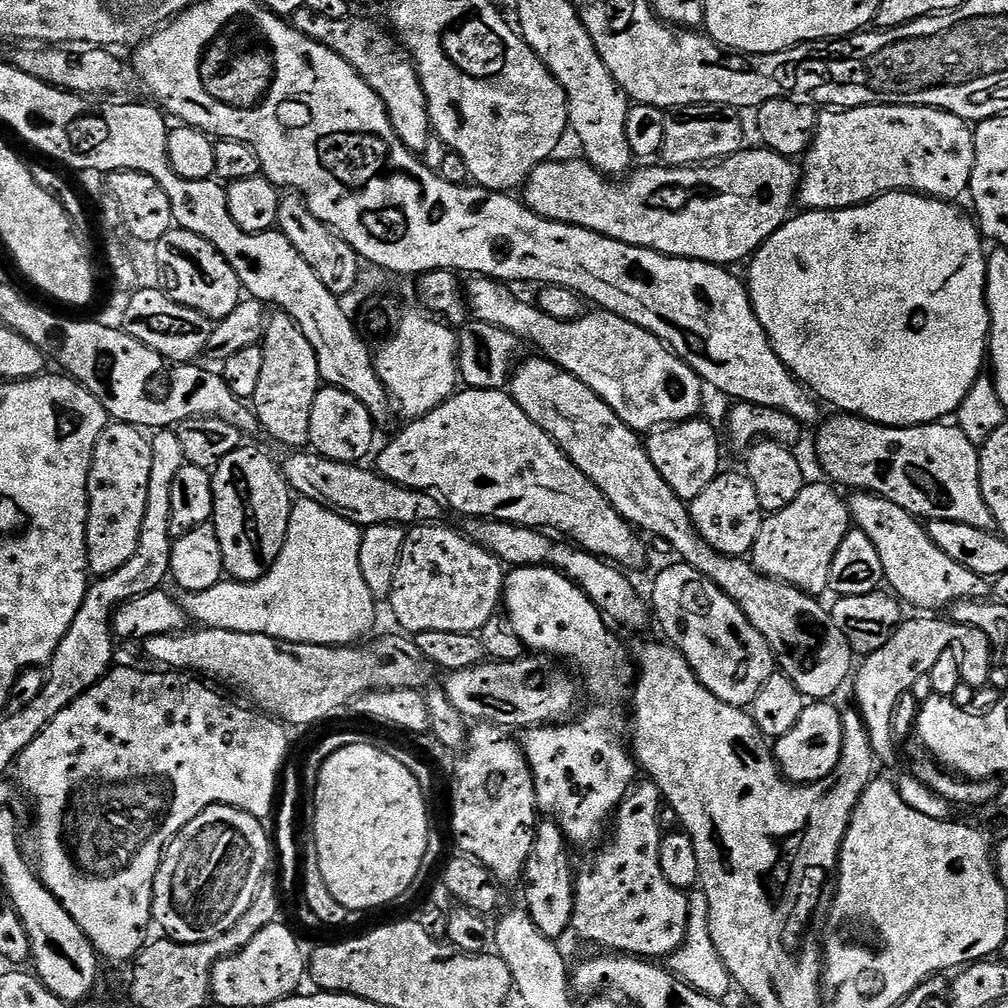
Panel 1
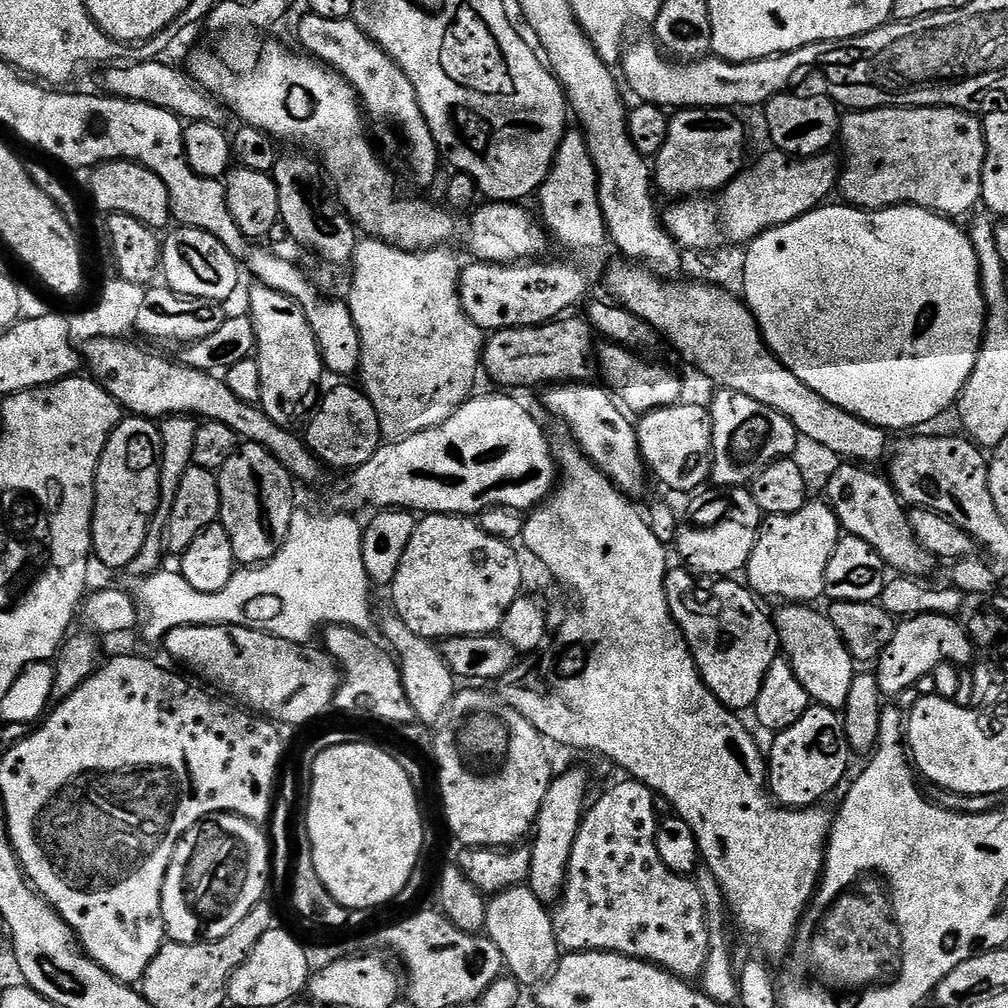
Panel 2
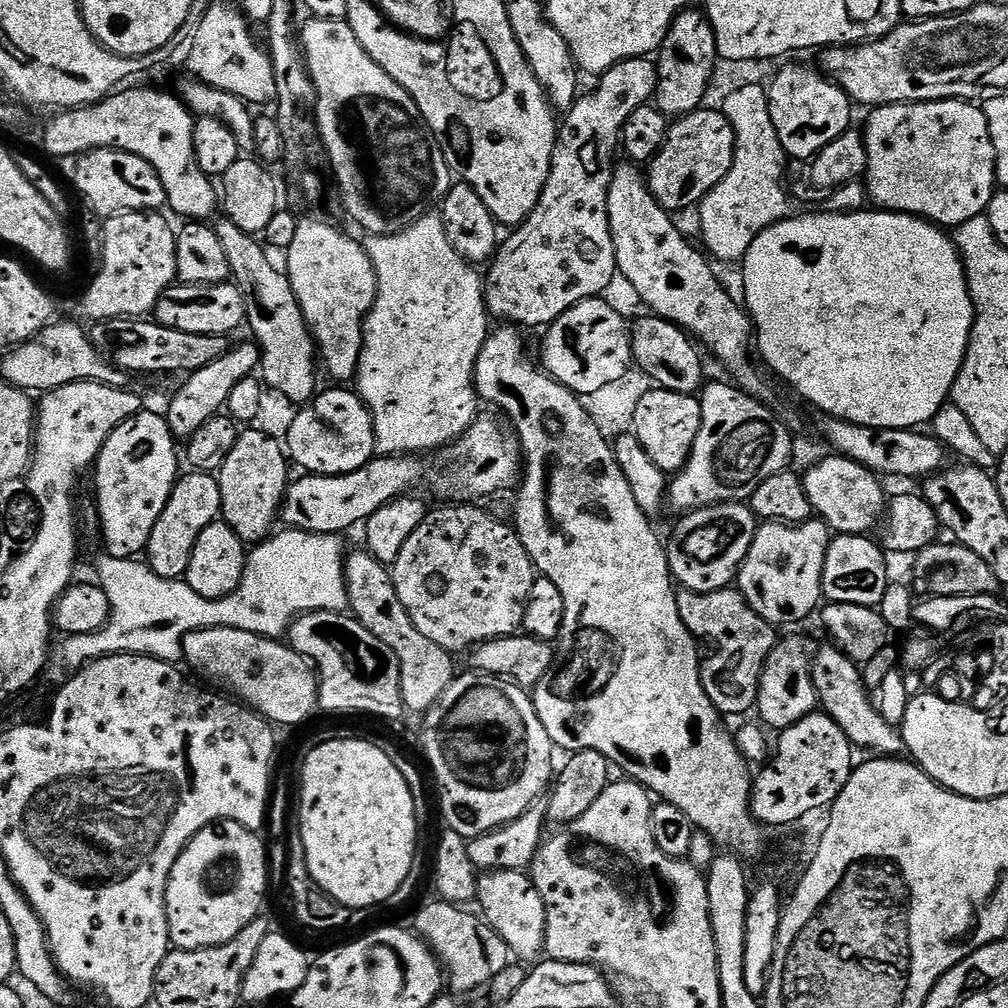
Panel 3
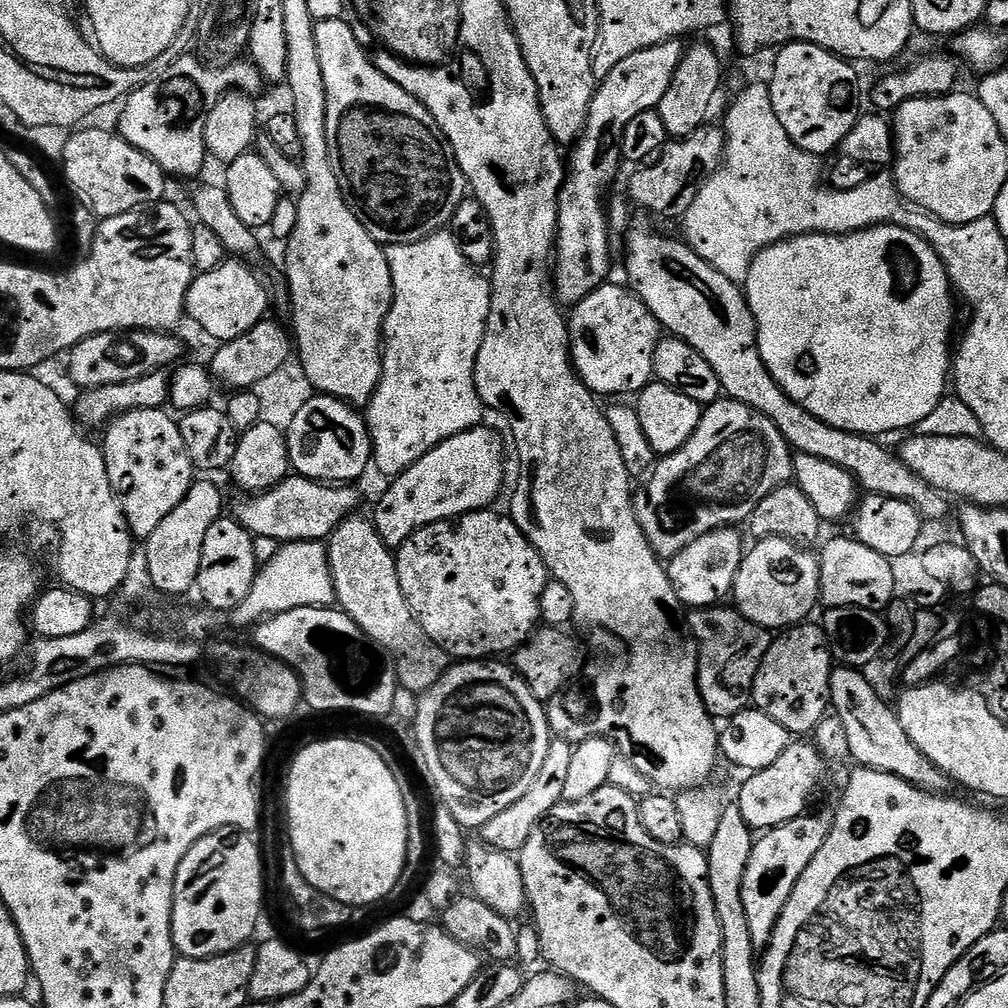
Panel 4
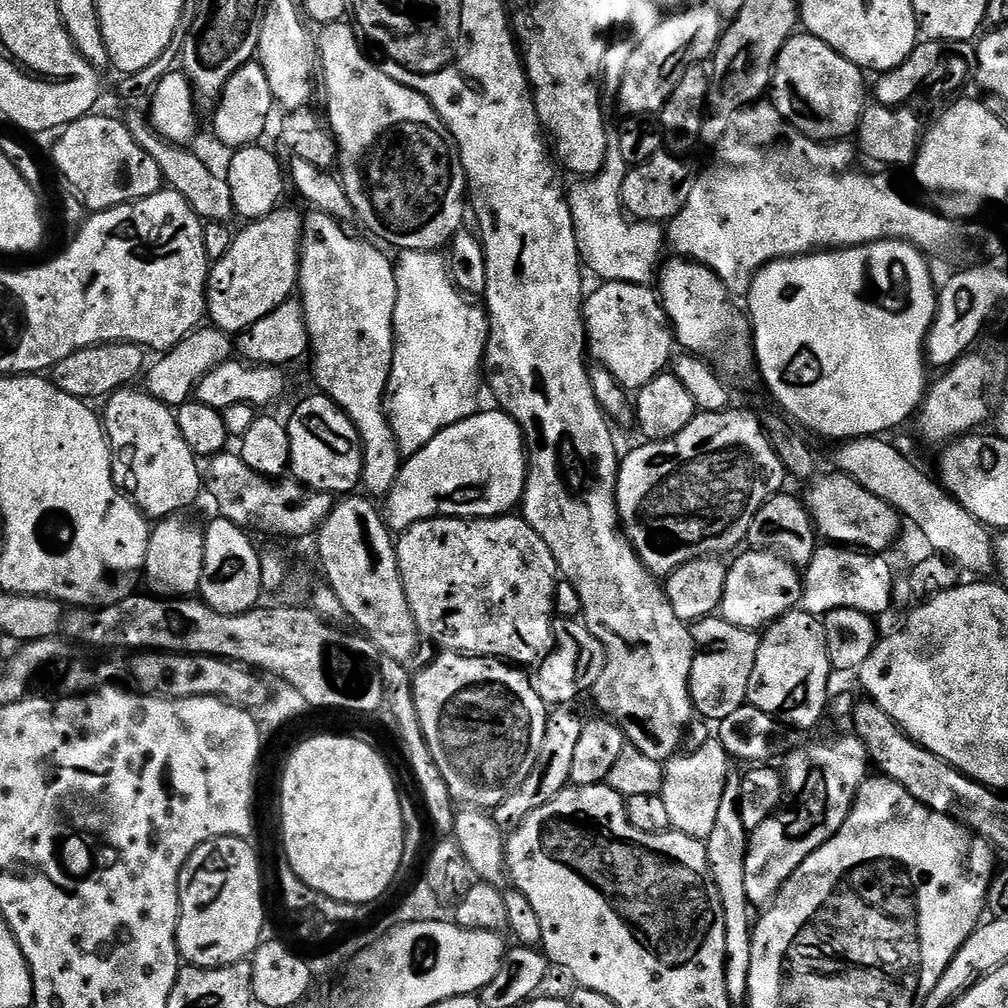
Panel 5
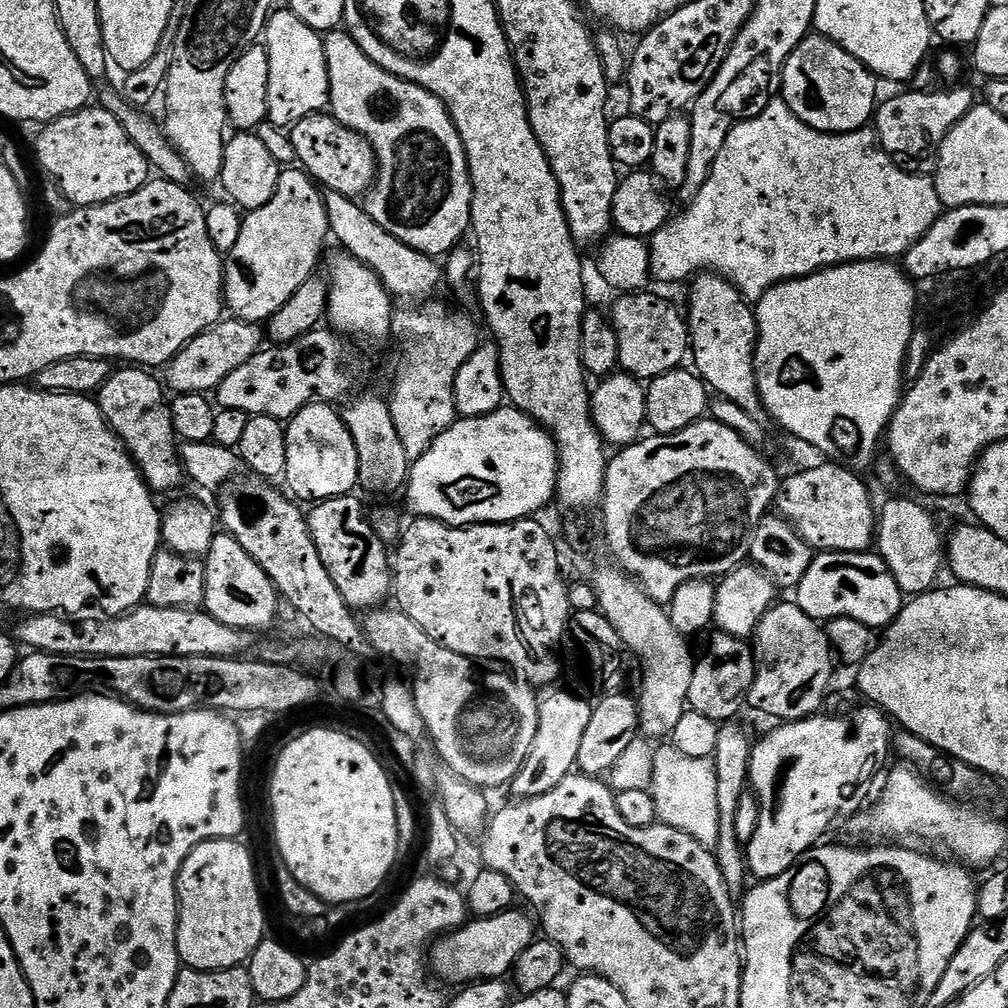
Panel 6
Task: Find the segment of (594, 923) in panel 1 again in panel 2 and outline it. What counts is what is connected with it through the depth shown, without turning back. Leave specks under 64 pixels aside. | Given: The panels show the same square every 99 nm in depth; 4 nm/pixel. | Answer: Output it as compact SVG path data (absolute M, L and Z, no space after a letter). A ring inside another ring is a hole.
M624 778L621 784L614 785L596 805L593 803L585 811L570 854L564 895L555 905L552 925L561 949L569 952L617 952L659 964L676 976L696 978L703 973L708 958L704 896L695 879L680 876L658 858L656 803L658 800L651 788L639 780Z

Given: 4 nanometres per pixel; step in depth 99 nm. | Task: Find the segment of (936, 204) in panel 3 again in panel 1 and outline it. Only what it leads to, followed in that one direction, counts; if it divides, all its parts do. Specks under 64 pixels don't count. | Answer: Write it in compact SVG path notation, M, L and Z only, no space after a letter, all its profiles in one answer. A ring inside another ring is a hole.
M871 104L861 108L821 111L816 118L815 136L802 156L799 207L817 212L835 212L838 208L854 208L869 200L877 200L887 192L918 192L922 196L935 196L937 200L959 201L959 196L968 192L974 170L972 133L969 121L943 112L941 108Z

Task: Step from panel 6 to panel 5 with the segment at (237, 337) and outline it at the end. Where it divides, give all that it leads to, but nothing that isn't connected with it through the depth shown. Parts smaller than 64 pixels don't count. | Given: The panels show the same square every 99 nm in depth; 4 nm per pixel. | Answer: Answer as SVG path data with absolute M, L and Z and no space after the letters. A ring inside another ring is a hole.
M201 326L195 332L191 332L181 344L174 346L170 352L163 353L157 359L160 361L153 368L151 365L147 369L148 385L146 385L146 391L155 400L161 400L163 404L169 406L187 404L195 393L201 378L219 364L226 363L233 352L234 340L229 333L222 332L215 326Z

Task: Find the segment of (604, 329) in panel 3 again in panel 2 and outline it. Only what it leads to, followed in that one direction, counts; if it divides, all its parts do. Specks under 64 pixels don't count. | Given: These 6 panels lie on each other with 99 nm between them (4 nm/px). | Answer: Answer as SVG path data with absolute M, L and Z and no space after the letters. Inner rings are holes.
M583 315L572 316L567 318L557 318L546 324L539 324L537 328L504 328L500 332L491 333L484 341L484 351L482 353L482 372L486 377L489 376L496 384L501 384L501 389L504 390L516 390L512 388L528 388L531 384L540 384L539 386L551 386L557 382L588 382L593 379L594 376L594 348L592 352L592 336L594 337L594 329L591 324Z

